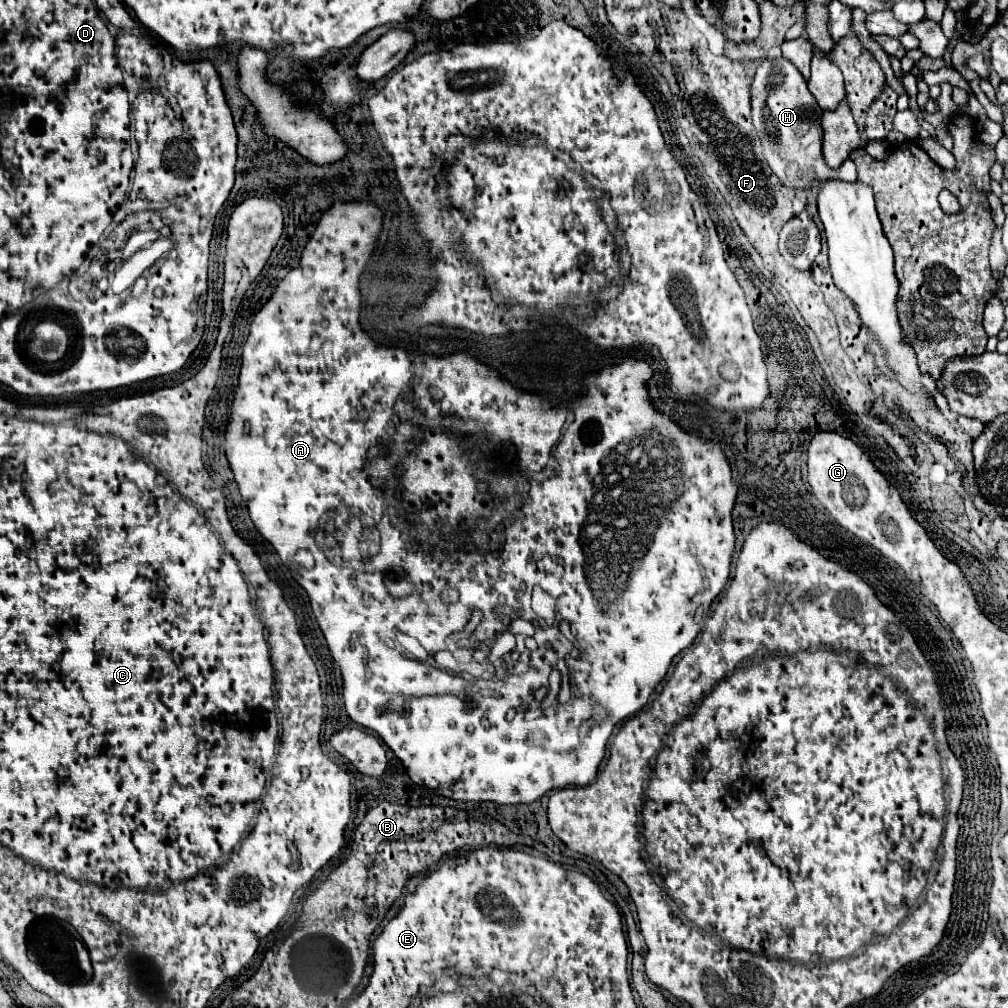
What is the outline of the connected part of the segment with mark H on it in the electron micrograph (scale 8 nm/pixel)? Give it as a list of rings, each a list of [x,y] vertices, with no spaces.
[[[785,57],[765,59],[757,67],[753,85],[751,85],[751,109],[753,109],[753,125],[761,135],[763,155],[773,169],[773,173],[783,181],[783,185],[793,189],[807,189],[813,181],[821,181],[827,177],[853,181],[857,179],[855,163],[847,159],[839,169],[827,167],[821,153],[821,107],[815,97],[807,89],[807,81],[799,73],[799,69],[787,61]]]

